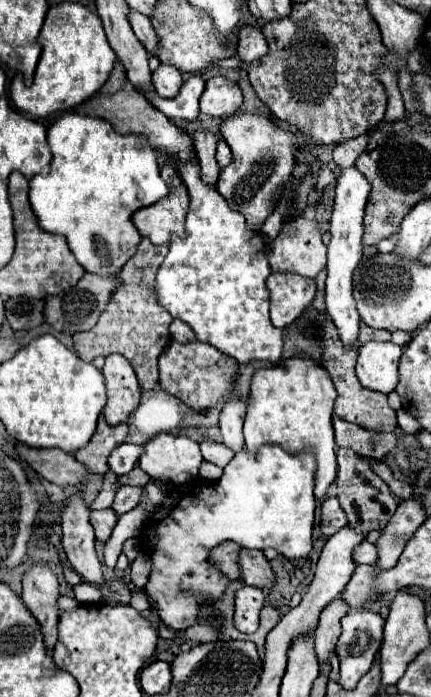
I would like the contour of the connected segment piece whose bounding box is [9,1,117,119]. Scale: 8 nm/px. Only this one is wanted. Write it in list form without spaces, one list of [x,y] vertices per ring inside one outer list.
[[[65,1],[49,9],[39,33],[39,43],[43,53],[35,69],[33,85],[27,87],[23,75],[18,73],[9,87],[15,107],[33,115],[35,119],[49,117],[61,109],[71,109],[95,95],[107,81],[117,61],[115,51],[107,43],[101,19],[85,5],[73,1]]]

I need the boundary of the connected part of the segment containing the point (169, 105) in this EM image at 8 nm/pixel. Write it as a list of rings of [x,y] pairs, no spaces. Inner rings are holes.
[[[193,75],[183,83],[183,87],[181,87],[181,91],[179,91],[179,95],[175,99],[161,99],[155,91],[153,91],[153,97],[149,97],[149,99],[169,119],[195,121],[201,115],[199,97],[201,97],[203,89],[205,89],[205,79]]]

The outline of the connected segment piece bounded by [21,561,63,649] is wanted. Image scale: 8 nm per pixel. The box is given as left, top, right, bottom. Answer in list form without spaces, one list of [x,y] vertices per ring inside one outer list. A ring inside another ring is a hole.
[[[43,561],[31,563],[23,575],[21,599],[27,603],[29,611],[33,611],[33,615],[41,623],[45,645],[49,649],[53,649],[57,641],[57,623],[59,615],[63,613],[61,607],[57,605],[59,597],[61,597],[59,581],[51,571],[51,567]]]

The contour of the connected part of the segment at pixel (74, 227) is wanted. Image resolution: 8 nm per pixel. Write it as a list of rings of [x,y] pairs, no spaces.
[[[63,113],[49,127],[47,141],[53,153],[51,169],[47,175],[35,175],[31,179],[29,191],[31,207],[37,215],[37,221],[45,231],[65,235],[69,249],[77,257],[79,265],[83,265],[87,271],[101,275],[119,273],[127,259],[135,255],[135,249],[141,241],[141,235],[131,223],[131,215],[137,209],[149,207],[169,195],[169,189],[159,175],[157,151],[153,151],[145,135],[121,135],[109,121],[77,113]]]

